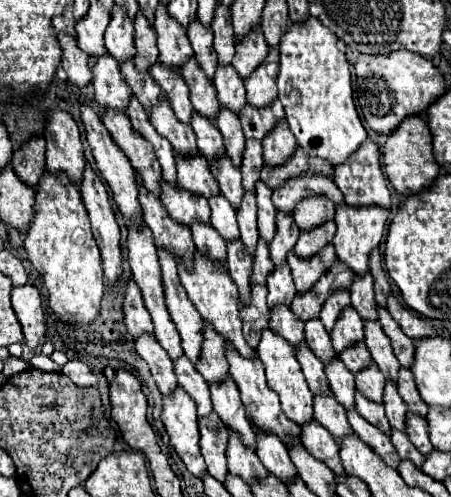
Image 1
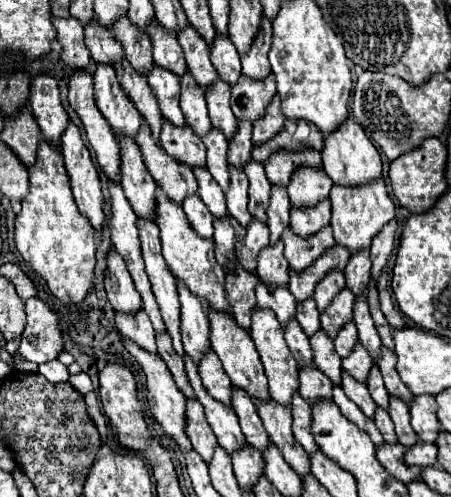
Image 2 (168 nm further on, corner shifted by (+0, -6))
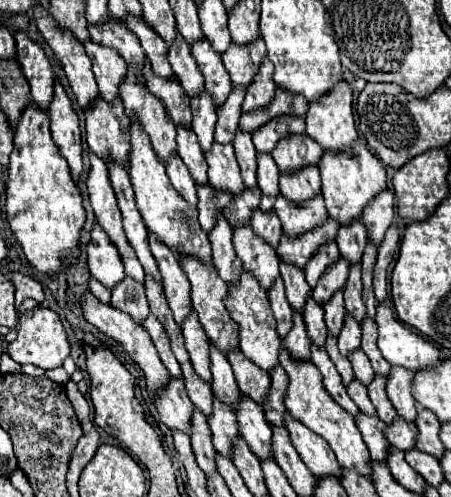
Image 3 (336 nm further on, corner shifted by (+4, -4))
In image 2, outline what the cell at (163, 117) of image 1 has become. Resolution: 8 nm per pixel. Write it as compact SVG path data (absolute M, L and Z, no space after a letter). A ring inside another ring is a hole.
M153 63L153 69L147 73L147 81L151 83L151 87L159 99L159 107L161 107L163 117L169 119L169 123L173 123L173 125L183 125L185 119L183 119L183 113L179 107L181 79L175 73Z

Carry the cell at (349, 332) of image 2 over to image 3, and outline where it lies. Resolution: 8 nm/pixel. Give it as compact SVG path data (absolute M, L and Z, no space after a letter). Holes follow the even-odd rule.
M337 291L325 307L325 323L327 323L327 329L331 335L339 337L339 333L343 329L345 315L347 315L347 311L343 305L343 291Z

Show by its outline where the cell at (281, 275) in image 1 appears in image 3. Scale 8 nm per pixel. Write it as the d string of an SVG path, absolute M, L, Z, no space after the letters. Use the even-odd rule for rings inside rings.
M257 209L251 217L251 227L257 233L257 237L261 237L263 241L267 241L267 245L277 249L279 239L283 235L283 229L281 229L279 219L275 217L275 213L263 213L263 211Z

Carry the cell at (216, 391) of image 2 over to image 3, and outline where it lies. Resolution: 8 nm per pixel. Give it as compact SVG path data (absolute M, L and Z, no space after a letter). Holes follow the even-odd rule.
M193 313L191 317L187 317L181 329L183 329L185 347L187 347L187 351L189 351L189 357L191 357L191 363L193 363L195 373L197 373L203 381L211 383L209 339L207 339L207 335L203 333L203 327L201 327L199 321L197 321L197 315Z

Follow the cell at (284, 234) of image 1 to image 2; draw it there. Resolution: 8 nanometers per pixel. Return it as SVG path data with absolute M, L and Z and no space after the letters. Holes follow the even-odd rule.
M271 185L271 199L267 207L267 225L271 229L271 243L281 239L281 233L289 227L289 197L281 185Z

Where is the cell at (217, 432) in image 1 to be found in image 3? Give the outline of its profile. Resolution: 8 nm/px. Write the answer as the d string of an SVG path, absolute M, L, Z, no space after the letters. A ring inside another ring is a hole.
M171 377L167 389L157 397L157 411L169 429L179 429L191 435L191 413L195 411L195 405L191 405L191 399L187 397L183 379Z

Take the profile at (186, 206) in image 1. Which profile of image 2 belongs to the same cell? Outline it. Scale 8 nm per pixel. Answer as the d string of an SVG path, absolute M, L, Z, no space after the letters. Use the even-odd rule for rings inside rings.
M145 119L141 123L139 133L135 135L135 141L143 153L143 159L147 163L149 173L153 175L155 181L159 181L163 191L167 191L167 195L171 195L171 199L181 203L183 195L197 191L195 175L193 175L191 167L165 153L161 143L157 143L153 139L151 129L147 127Z

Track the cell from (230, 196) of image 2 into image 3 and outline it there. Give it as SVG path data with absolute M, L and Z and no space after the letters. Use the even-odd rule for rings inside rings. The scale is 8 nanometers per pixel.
M213 143L213 149L205 155L209 163L209 185L217 193L243 193L243 181L239 175L239 163L235 159L233 145Z

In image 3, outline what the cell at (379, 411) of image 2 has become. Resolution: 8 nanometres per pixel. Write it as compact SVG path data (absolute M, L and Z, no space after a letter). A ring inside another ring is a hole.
M357 379L347 387L347 393L349 393L349 397L355 401L355 405L357 405L363 413L367 413L367 415L377 415L377 413L375 413L375 407L371 405L371 399L367 397L367 387L361 385Z

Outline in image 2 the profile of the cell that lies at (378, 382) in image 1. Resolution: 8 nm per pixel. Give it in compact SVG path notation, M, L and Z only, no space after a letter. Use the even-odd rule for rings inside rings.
M355 343L351 353L343 359L343 369L359 381L367 381L367 371L371 369L371 365L373 365L373 359L361 343Z

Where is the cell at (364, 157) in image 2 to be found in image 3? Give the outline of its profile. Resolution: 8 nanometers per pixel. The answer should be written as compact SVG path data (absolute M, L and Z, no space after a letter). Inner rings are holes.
M347 83L309 105L307 135L327 153L345 153L353 147L359 133L353 119L353 91Z

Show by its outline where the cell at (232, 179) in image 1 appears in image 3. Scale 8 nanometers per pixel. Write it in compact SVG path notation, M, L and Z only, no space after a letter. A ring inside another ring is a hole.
M201 93L197 99L191 99L191 109L193 109L193 131L199 139L203 153L207 153L215 137L215 125L217 125L215 105L207 93Z

